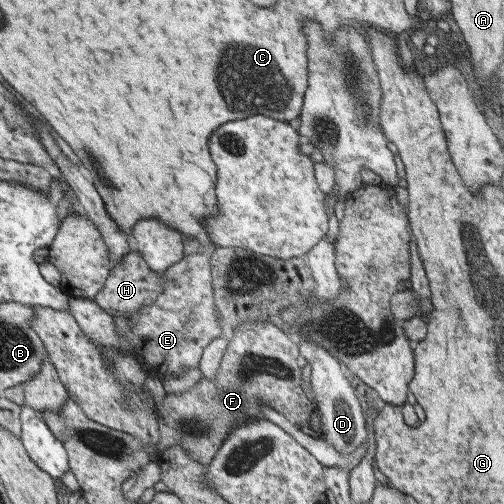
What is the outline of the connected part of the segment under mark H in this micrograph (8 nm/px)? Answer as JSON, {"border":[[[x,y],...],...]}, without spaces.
{"border":[[[131,251],[124,254],[119,262],[111,267],[111,272],[105,279],[104,288],[96,294],[93,301],[110,315],[132,316],[141,306],[153,304],[153,301],[160,296],[164,290],[162,275],[163,273],[157,273],[148,267],[140,252]]]}

